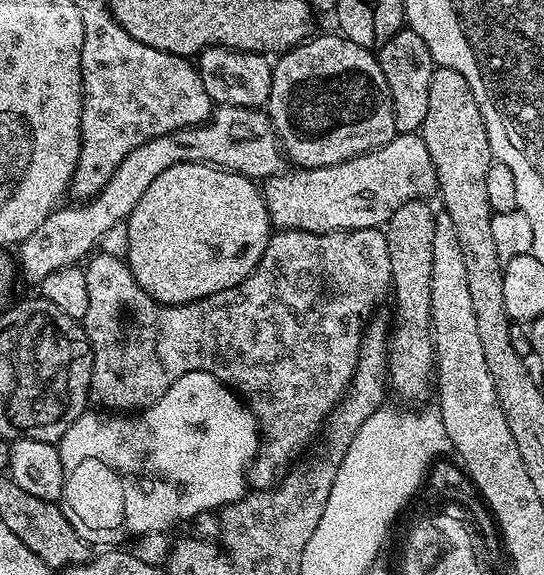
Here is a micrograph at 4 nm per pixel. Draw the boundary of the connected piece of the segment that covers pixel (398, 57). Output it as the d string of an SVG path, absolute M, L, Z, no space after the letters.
M404 27L377 50L376 56L388 83L395 130L398 133L418 133L424 123L424 115L428 115L428 87L436 68L424 39Z

